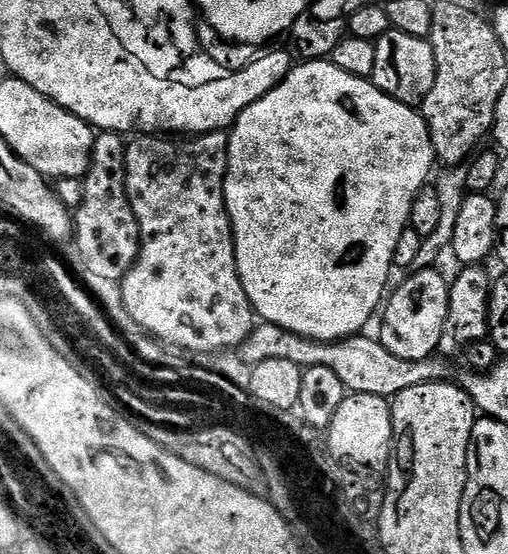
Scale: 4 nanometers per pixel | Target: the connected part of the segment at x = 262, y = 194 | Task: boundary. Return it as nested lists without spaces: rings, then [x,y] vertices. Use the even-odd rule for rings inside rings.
[[[312,59],[299,62],[297,65],[299,67],[292,68],[287,75],[283,74],[281,78],[279,78],[278,84],[275,85],[267,95],[260,97],[260,101],[248,105],[248,109],[241,111],[238,114],[238,120],[235,121],[232,130],[229,132],[230,160],[228,161],[228,169],[226,170],[226,211],[230,215],[230,228],[234,231],[234,252],[236,253],[238,276],[244,285],[244,293],[248,293],[248,301],[254,306],[255,312],[257,312],[265,322],[280,325],[284,329],[288,329],[297,335],[303,335],[309,339],[318,339],[322,343],[333,343],[337,340],[349,339],[350,336],[359,334],[359,332],[365,328],[362,326],[373,317],[374,310],[376,310],[376,315],[379,308],[383,306],[384,296],[387,294],[386,282],[389,281],[390,271],[392,272],[392,268],[394,267],[396,244],[400,241],[400,233],[404,233],[404,229],[410,226],[412,201],[416,201],[420,189],[431,182],[432,174],[430,175],[430,170],[436,167],[436,160],[434,158],[434,150],[432,149],[432,137],[428,133],[426,118],[422,115],[421,110],[409,107],[400,101],[396,101],[392,97],[388,97],[388,93],[381,91],[370,79],[352,77],[352,73],[344,73],[344,69],[336,69],[336,65],[330,62],[329,59]]]

